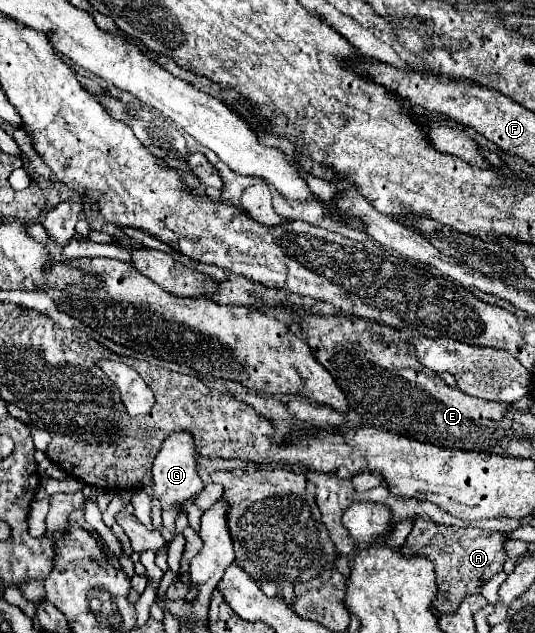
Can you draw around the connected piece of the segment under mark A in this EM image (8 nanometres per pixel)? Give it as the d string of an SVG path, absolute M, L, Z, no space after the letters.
M415 519L417 529L409 533L405 545L401 547L403 555L423 555L435 563L437 573L437 595L433 607L439 613L453 613L463 597L475 595L481 587L503 571L503 563L507 559L505 543L509 541L507 533L501 531L487 531L487 529L457 529L447 525L437 525L427 519Z

